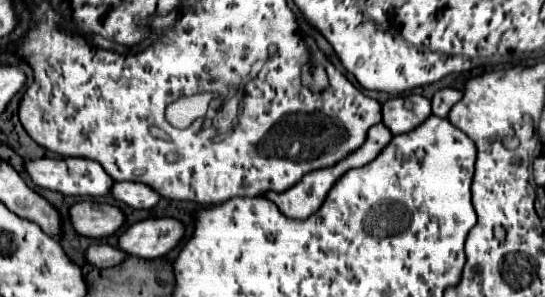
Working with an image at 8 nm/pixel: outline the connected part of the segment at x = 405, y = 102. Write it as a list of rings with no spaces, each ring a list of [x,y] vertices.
[[[398,95],[382,105],[382,123],[392,135],[412,131],[430,117],[430,101],[422,95]]]

